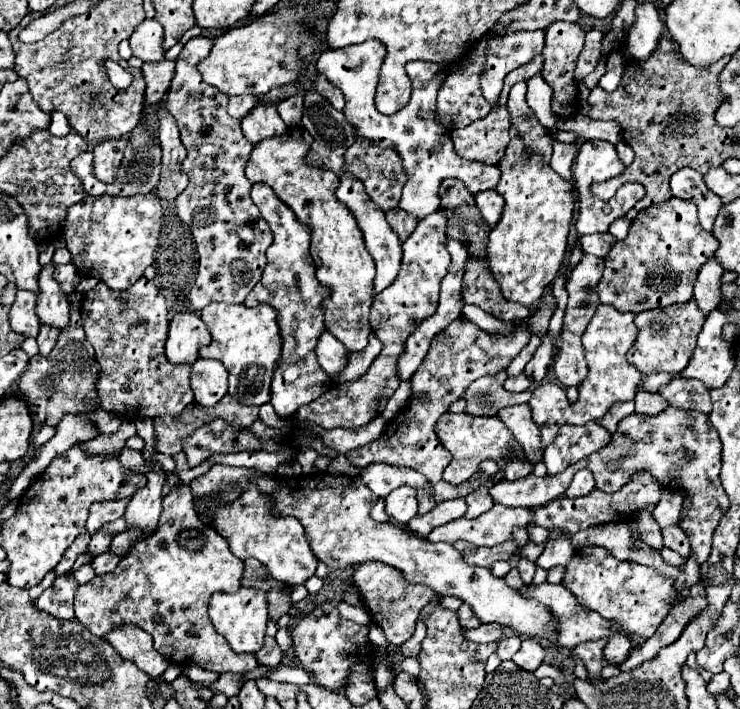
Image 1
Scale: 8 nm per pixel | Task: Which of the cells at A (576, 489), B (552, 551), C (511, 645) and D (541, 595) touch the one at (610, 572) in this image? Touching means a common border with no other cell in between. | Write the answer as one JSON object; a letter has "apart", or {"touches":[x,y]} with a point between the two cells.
{"A":"apart","B":{"touches":[571,558]},"C":"apart","D":{"touches":[591,608]}}

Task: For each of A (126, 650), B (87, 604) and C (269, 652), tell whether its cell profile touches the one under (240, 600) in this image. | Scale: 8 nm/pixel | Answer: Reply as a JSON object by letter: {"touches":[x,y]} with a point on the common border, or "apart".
{"A":"apart","B":{"touches":[214,627]},"C":{"touches":[261,646]}}

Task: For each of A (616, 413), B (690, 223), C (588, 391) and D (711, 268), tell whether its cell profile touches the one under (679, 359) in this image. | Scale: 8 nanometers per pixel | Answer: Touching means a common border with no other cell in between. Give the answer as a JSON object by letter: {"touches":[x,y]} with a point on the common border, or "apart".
{"A":"apart","B":{"touches":[664,306]},"C":{"touches":[631,346]},"D":{"touches":[698,307]}}

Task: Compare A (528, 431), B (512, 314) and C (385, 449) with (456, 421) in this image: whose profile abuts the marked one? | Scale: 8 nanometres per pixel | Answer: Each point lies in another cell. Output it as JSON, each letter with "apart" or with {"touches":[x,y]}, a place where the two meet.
{"A":{"touches":[513,437]},"B":"apart","C":{"touches":[450,454]}}

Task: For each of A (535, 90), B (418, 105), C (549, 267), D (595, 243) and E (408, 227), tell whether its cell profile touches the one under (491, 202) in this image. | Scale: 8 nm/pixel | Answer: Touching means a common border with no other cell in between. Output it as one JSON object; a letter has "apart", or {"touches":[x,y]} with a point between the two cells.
{"A":"apart","B":{"touches":[484,190]},"C":{"touches":[502,207]},"D":"apart","E":"apart"}

